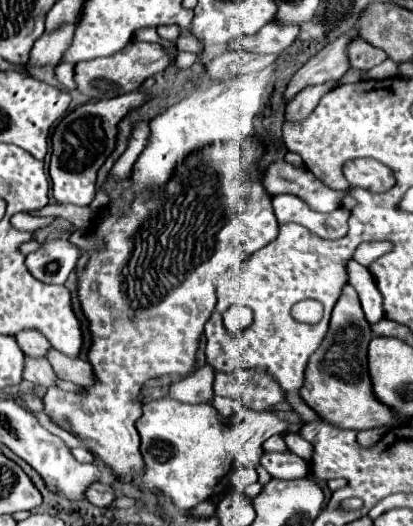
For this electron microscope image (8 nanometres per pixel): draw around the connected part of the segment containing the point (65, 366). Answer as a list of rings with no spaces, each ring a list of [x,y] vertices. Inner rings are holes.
[[[50,349],[48,357],[50,365],[54,367],[56,375],[60,379],[66,379],[66,381],[72,381],[80,387],[90,387],[96,383],[96,377],[92,373],[92,365],[88,361],[82,361],[82,359],[70,359],[62,353],[58,353],[56,349]]]

